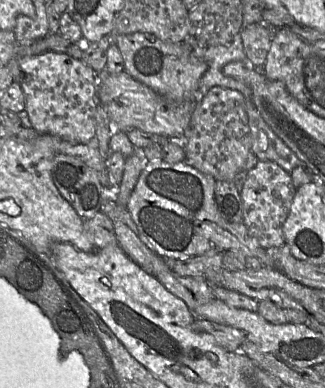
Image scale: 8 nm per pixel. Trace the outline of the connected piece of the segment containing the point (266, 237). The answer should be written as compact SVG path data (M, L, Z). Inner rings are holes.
M259 160L253 168L246 172L241 189L243 223L248 234L262 247L280 247L286 243L283 227L290 213L296 190L290 173L275 162Z

